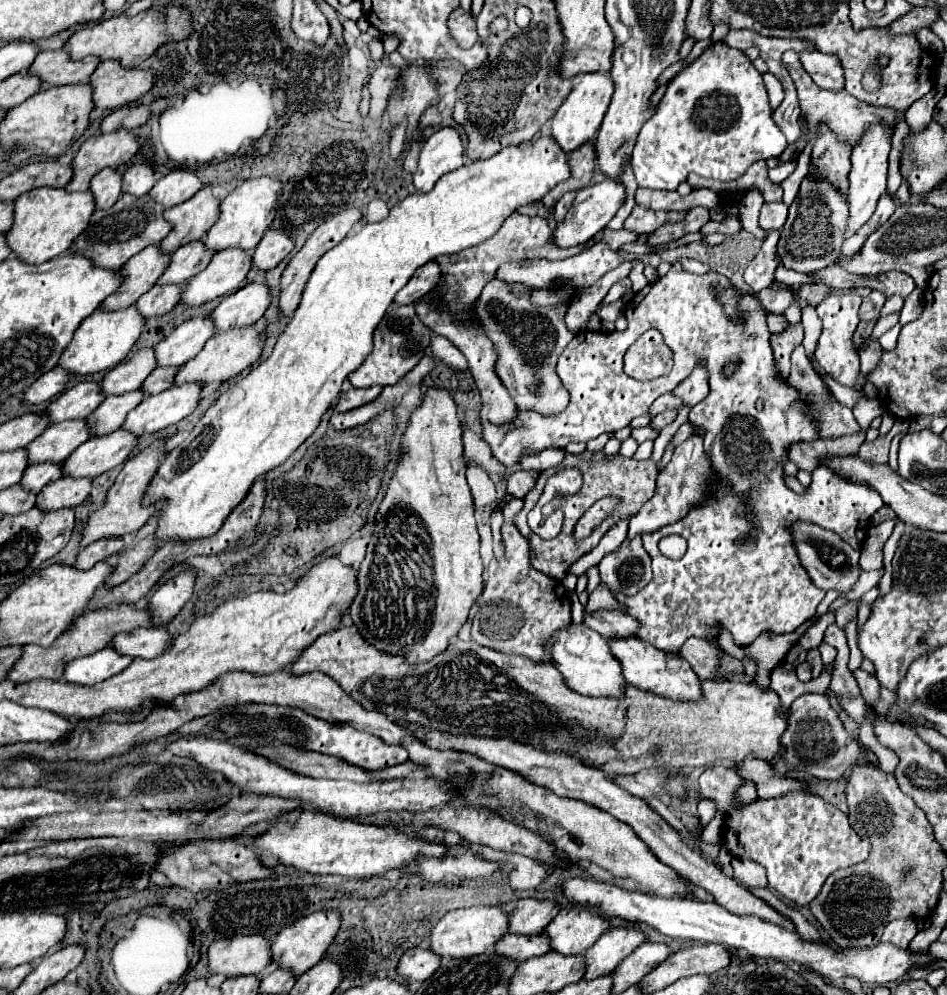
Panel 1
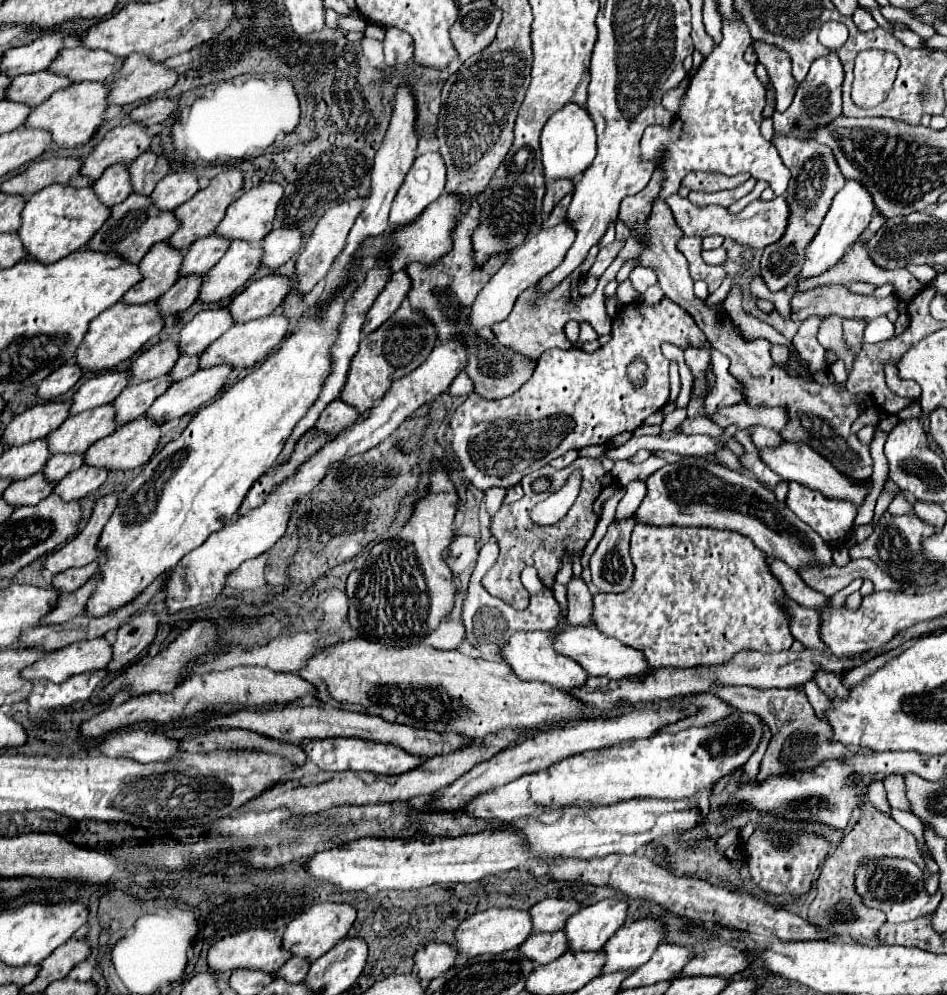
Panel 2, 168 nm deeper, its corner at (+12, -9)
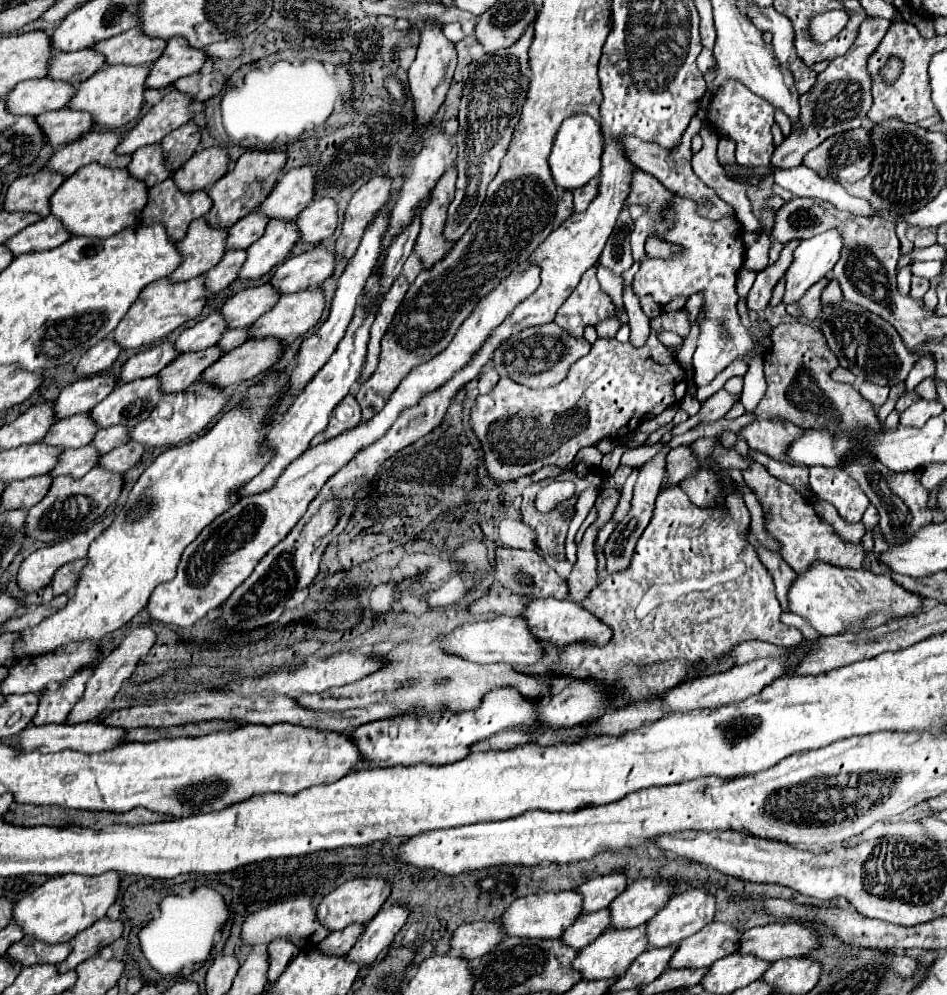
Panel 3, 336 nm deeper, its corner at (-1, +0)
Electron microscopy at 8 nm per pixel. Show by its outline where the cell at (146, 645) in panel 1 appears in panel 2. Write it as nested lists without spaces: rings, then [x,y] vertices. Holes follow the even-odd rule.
[[[105,638],[83,640],[33,662],[21,672],[21,678],[27,678],[29,682],[51,680],[55,684],[61,684],[75,674],[83,674],[87,670],[103,670],[109,660],[111,644]]]

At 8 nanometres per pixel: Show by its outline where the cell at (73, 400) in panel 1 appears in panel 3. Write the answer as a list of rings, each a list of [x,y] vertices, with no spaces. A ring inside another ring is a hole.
[[[172,341],[156,345],[156,347],[146,349],[146,351],[140,351],[122,365],[122,371],[118,375],[118,385],[120,383],[130,383],[134,379],[152,377],[158,371],[162,371],[166,367],[166,363],[174,361],[176,357],[178,357],[178,351],[174,349]]]

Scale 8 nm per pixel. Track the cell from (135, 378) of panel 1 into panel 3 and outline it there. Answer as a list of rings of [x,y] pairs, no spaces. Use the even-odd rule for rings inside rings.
[[[218,313],[208,315],[204,321],[196,323],[190,329],[184,329],[180,337],[176,339],[174,347],[178,353],[190,353],[190,351],[202,351],[218,343],[218,337],[224,333],[226,323]]]

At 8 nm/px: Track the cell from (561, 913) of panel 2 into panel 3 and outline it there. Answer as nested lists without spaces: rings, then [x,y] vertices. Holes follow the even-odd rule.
[[[606,875],[606,877],[596,877],[592,881],[586,881],[584,885],[578,887],[578,893],[582,895],[582,913],[604,909],[626,885],[628,883],[624,875]]]

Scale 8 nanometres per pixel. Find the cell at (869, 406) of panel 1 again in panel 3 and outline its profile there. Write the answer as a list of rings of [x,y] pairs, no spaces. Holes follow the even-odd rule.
[[[836,279],[830,281],[830,285],[822,291],[822,303],[824,305],[838,305],[842,303],[844,297],[842,297],[842,291],[840,291],[840,285],[836,283]]]

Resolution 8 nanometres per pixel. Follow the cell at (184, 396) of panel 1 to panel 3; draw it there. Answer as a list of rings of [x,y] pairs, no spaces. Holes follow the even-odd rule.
[[[248,339],[238,349],[222,355],[212,363],[202,375],[200,381],[224,389],[234,383],[248,381],[260,371],[266,371],[282,355],[282,343],[278,339]]]

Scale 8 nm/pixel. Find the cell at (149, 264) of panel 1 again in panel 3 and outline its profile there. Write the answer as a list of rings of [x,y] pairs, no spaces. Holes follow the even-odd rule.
[[[204,219],[190,223],[186,237],[176,245],[182,263],[168,275],[170,281],[186,281],[204,275],[224,253],[226,231],[212,229]]]

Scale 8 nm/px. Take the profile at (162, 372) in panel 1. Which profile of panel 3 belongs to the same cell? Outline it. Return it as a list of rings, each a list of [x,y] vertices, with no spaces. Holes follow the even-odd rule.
[[[232,329],[220,337],[218,347],[222,349],[222,353],[228,353],[228,351],[240,347],[246,339],[248,339],[248,329]]]

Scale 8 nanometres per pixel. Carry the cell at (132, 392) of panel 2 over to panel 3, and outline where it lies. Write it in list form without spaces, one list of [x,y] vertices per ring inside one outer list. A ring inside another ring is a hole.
[[[216,345],[210,347],[210,349],[204,349],[204,351],[178,355],[178,359],[174,359],[170,365],[166,365],[156,375],[158,381],[160,381],[160,391],[162,393],[178,393],[178,391],[184,391],[220,355],[222,355],[222,351]]]

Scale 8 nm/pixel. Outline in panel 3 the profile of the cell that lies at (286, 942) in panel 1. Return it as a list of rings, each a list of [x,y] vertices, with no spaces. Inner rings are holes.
[[[352,879],[344,885],[336,887],[332,893],[328,893],[320,905],[316,907],[316,919],[320,925],[324,925],[328,931],[342,931],[344,927],[352,923],[368,923],[384,905],[386,897],[390,895],[390,885],[382,879]]]

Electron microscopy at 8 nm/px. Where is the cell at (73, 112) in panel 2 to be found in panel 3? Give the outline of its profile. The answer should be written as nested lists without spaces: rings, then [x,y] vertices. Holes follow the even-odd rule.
[[[104,65],[102,69],[98,69],[90,79],[82,81],[74,93],[74,97],[70,99],[70,103],[66,105],[68,109],[74,111],[86,111],[92,115],[92,121],[96,127],[102,129],[118,129],[126,123],[130,123],[132,119],[138,117],[140,107],[142,107],[142,95],[144,95],[144,79],[150,67],[126,67],[126,65]]]

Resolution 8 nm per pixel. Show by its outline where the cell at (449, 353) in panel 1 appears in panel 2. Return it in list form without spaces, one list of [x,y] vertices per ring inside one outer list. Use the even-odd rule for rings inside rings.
[[[461,372],[455,380],[453,380],[453,384],[451,384],[451,394],[453,396],[467,396],[467,394],[471,394],[473,392],[473,382],[471,382],[471,378],[465,374],[465,372]]]

